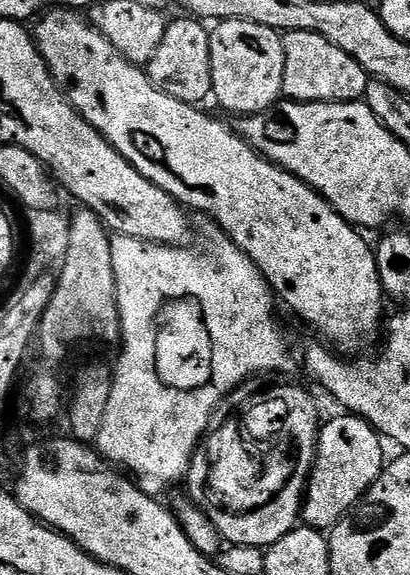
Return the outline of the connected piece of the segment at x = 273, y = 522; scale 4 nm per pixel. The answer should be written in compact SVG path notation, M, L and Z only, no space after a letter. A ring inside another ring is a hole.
M214 427L197 446L192 457L191 467L188 469L186 478L187 496L195 503L195 506L202 509L207 517L218 527L221 538L228 545L249 545L267 550L268 546L278 543L282 535L286 535L290 530L297 528L302 517L304 508L304 494L308 487L308 477L312 473L312 465L300 465L300 473L296 473L296 481L280 493L280 501L276 505L268 505L264 513L252 513L252 517L228 517L228 509L220 505L220 497L216 497L216 489L212 489L212 469L216 469L216 437L220 437L220 431Z

